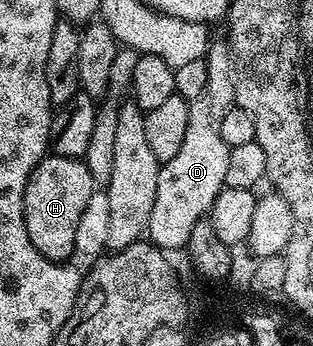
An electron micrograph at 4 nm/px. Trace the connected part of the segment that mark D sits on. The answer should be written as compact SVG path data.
M209 42L208 54L204 59L206 65L206 89L202 97L189 102L189 120L186 126L186 137L182 147L174 157L163 163L158 173L158 193L154 193L154 209L150 209L150 219L147 227L147 238L165 253L173 253L187 248L190 241L190 232L194 225L211 212L214 201L226 181L226 168L230 161L230 153L226 141L222 141L222 116L226 109L230 109L236 102L236 66L232 64L232 49L227 42Z

